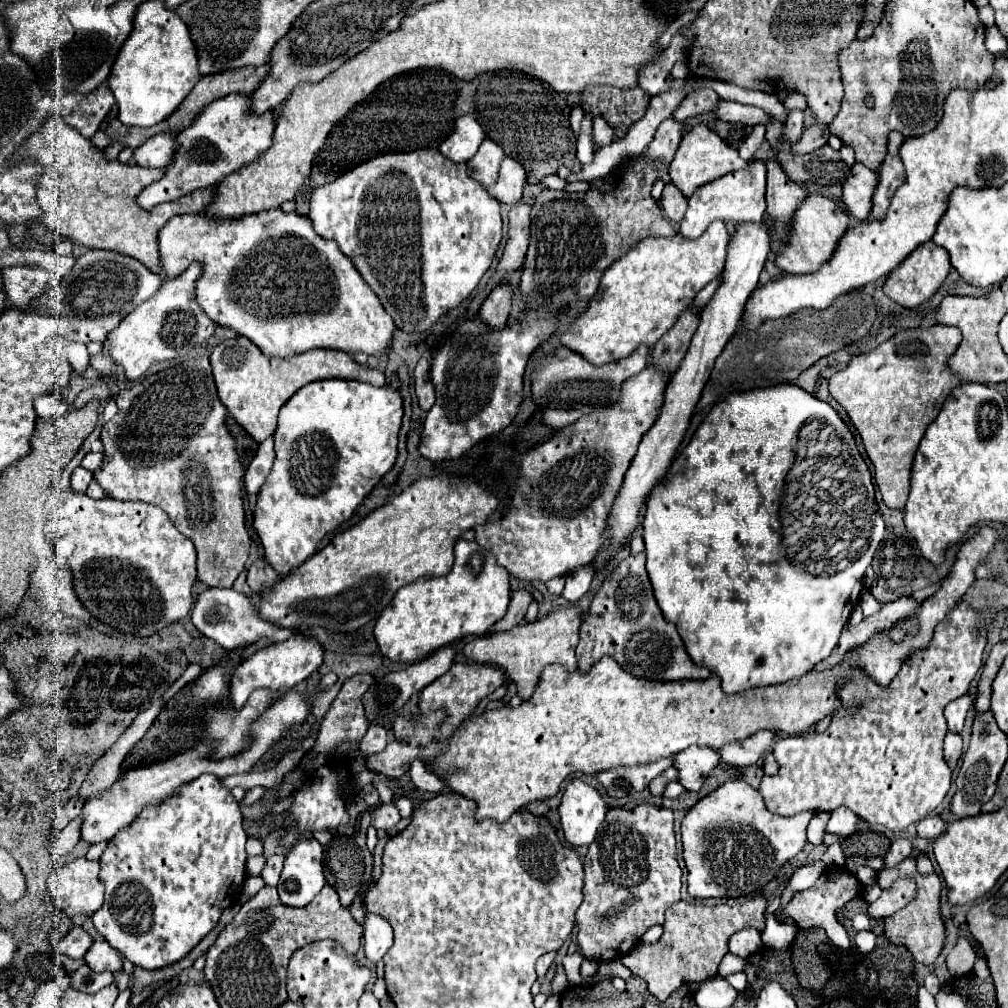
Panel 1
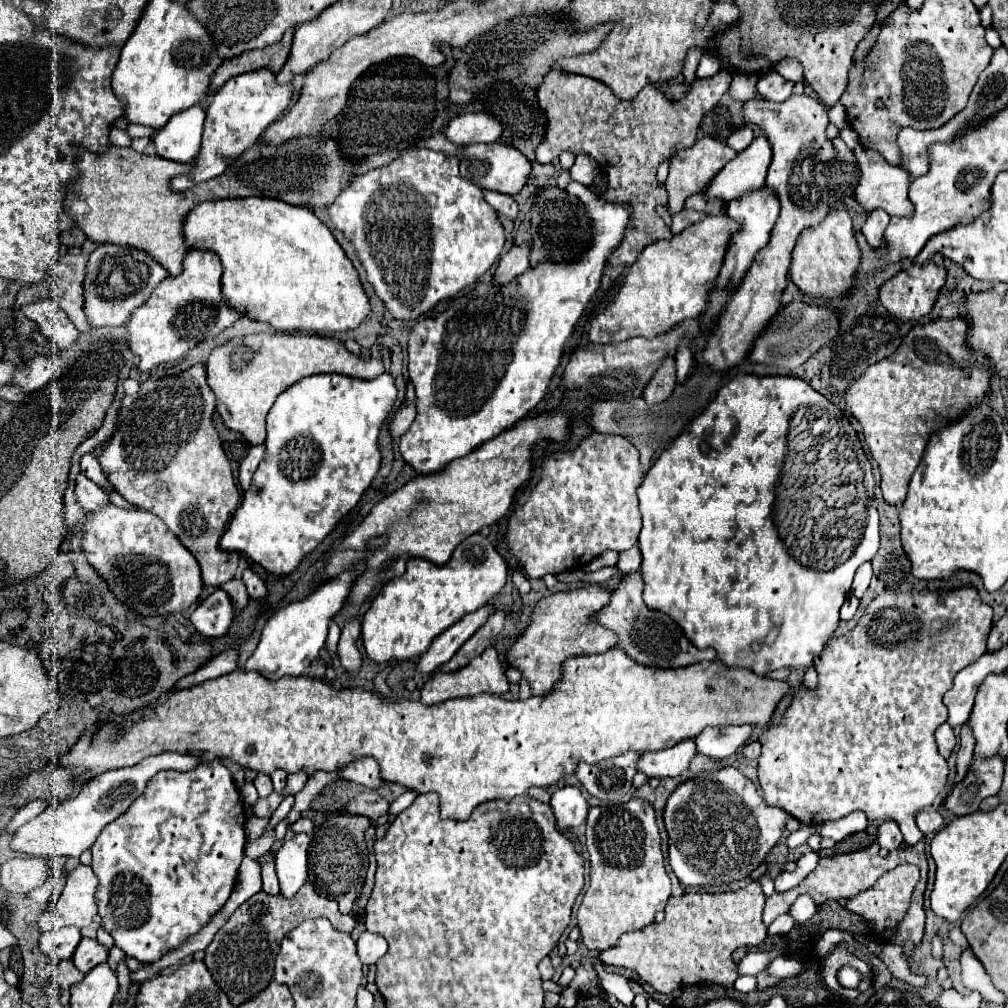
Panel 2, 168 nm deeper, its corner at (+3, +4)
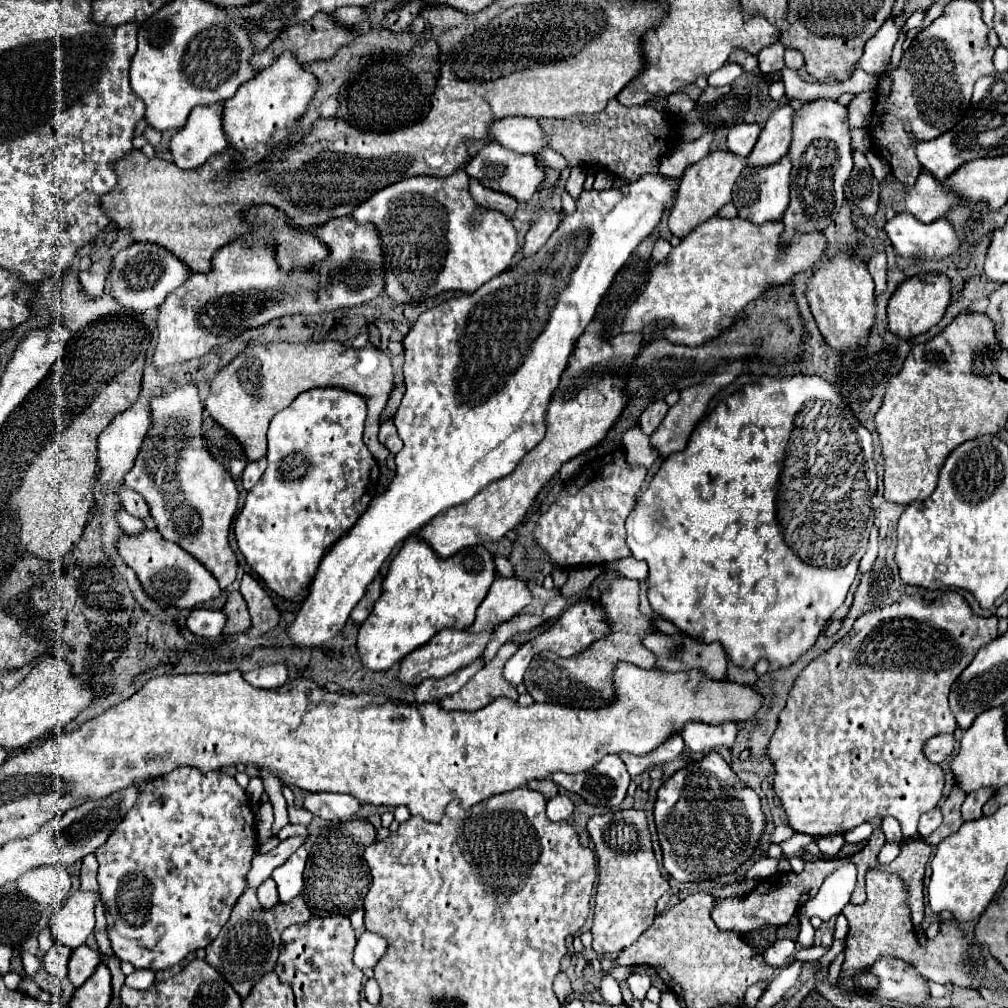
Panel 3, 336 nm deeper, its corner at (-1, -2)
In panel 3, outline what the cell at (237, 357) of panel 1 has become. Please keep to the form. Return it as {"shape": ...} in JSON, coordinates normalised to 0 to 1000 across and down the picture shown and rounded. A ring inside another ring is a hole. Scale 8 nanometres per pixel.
{"shape":[[[336,338],[291,342],[291,340],[269,340],[251,342],[241,346],[231,358],[215,368],[209,378],[207,394],[203,396],[203,408],[227,430],[231,430],[249,457],[259,455],[265,447],[265,424],[269,414],[283,406],[297,390],[313,384],[338,384],[356,390],[366,396],[366,412],[362,420],[362,441],[370,449],[376,461],[382,461],[384,445],[376,439],[376,410],[380,408],[384,394],[390,386],[388,356],[372,346],[368,340],[354,348],[342,344]]]}

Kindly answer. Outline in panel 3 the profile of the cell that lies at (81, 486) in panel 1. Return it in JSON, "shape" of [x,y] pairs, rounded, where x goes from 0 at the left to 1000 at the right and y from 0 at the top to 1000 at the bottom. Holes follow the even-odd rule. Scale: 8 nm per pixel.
{"shape":[[[116,505],[116,507],[114,507],[114,515],[116,515],[118,523],[120,523],[124,529],[138,529],[138,527],[144,523],[140,515],[128,511],[124,505]]]}

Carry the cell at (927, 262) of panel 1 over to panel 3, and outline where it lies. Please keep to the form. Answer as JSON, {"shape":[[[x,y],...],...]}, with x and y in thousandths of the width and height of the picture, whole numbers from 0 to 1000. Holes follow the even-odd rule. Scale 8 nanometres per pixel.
{"shape":[[[922,271],[920,275],[912,275],[912,273],[902,275],[894,283],[890,283],[890,287],[882,297],[880,303],[882,326],[896,336],[910,334],[934,318],[934,314],[941,305],[941,299],[943,299],[943,277],[939,273]]]}

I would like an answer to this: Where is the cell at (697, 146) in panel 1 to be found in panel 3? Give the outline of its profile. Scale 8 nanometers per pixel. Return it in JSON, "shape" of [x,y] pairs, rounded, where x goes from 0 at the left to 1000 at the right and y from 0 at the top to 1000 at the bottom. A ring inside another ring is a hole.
{"shape":[[[709,148],[701,152],[695,160],[688,162],[676,176],[674,182],[674,191],[672,191],[672,201],[668,209],[664,211],[664,227],[672,235],[680,235],[682,231],[688,229],[688,225],[699,221],[705,217],[719,201],[725,199],[725,188],[729,184],[729,178],[733,176],[737,168],[737,158],[731,156],[725,150]]]}

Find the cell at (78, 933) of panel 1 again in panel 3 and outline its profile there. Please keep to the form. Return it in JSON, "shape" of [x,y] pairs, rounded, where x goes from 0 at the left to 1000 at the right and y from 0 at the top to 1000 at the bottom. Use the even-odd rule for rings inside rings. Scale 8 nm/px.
{"shape":[[[53,936],[51,941],[45,945],[43,953],[45,953],[45,961],[55,967],[57,971],[63,971],[66,969],[66,955],[68,955],[68,949],[70,949],[72,941],[68,939],[63,939],[61,936]]]}

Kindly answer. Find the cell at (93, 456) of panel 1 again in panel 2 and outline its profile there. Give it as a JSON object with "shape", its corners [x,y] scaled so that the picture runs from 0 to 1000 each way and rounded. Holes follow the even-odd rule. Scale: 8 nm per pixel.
{"shape":[[[86,451],[86,453],[80,455],[80,467],[82,467],[92,479],[100,481],[104,487],[112,487],[112,481],[108,479],[108,475],[106,475],[106,471],[102,469],[102,465],[100,465],[100,461],[98,461],[98,457],[96,457],[94,451]]]}

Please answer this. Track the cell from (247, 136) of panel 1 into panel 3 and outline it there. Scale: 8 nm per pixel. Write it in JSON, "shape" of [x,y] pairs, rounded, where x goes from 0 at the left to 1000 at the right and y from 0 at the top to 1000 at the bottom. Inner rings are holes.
{"shape":[[[289,51],[277,55],[267,66],[241,82],[237,90],[221,102],[221,130],[227,146],[239,154],[249,152],[255,160],[263,156],[273,142],[279,142],[283,134],[291,130],[293,120],[303,112],[313,86],[314,78],[293,61]]]}

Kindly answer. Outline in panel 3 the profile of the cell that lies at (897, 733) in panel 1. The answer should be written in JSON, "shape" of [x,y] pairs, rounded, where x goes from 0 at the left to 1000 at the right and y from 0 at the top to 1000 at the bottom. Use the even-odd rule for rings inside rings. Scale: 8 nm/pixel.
{"shape":[[[936,586],[936,590],[926,594],[926,596],[920,596],[914,590],[900,590],[894,596],[888,596],[888,598],[882,598],[882,600],[876,600],[876,602],[868,602],[868,604],[856,608],[848,616],[846,624],[836,634],[832,634],[822,646],[818,646],[811,654],[807,654],[793,668],[793,672],[789,674],[789,678],[783,686],[781,699],[773,709],[773,719],[771,719],[771,723],[769,723],[769,727],[763,735],[761,751],[769,761],[769,779],[767,779],[767,783],[769,783],[771,791],[777,797],[777,805],[783,813],[783,818],[789,824],[801,826],[805,830],[809,830],[809,828],[818,830],[818,828],[826,828],[826,826],[838,826],[838,824],[842,824],[842,822],[846,822],[854,816],[876,813],[876,811],[884,809],[894,816],[898,832],[908,832],[912,811],[932,797],[932,793],[936,789],[936,781],[938,781],[936,763],[932,759],[924,757],[916,749],[916,741],[918,741],[920,733],[924,733],[932,727],[941,727],[941,725],[949,723],[947,711],[943,709],[941,699],[939,699],[941,684],[947,678],[947,674],[951,672],[951,666],[955,666],[955,662],[959,662],[963,658],[963,654],[971,646],[971,642],[983,638],[987,632],[989,632],[989,612],[987,610],[983,610],[983,612],[967,610],[963,606],[961,598],[955,594],[955,590],[951,590],[949,586],[947,588],[945,586]]]}

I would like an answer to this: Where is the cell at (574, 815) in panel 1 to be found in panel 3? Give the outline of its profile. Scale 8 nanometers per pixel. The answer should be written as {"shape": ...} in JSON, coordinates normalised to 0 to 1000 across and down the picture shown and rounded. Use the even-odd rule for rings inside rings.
{"shape":[[[553,789],[547,795],[543,795],[543,811],[547,814],[564,814],[568,809],[568,795],[563,789]]]}

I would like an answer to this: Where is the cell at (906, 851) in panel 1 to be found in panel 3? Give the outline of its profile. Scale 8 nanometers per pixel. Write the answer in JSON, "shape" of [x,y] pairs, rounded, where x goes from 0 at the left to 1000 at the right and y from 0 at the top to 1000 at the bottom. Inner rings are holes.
{"shape":[[[878,811],[876,816],[874,816],[874,822],[876,822],[878,830],[880,830],[880,836],[896,836],[894,820],[886,811]]]}

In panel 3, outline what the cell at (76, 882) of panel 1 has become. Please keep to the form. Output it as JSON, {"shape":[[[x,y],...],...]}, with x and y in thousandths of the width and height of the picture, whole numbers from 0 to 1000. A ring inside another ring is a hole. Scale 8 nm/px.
{"shape":[[[76,882],[63,898],[63,902],[51,910],[49,920],[53,924],[53,932],[76,941],[84,936],[84,932],[94,922],[94,884]]]}

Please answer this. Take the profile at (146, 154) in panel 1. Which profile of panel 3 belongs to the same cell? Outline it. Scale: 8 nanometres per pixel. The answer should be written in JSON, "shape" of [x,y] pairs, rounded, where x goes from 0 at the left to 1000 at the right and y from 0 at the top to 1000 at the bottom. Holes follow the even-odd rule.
{"shape":[[[221,102],[207,106],[193,106],[186,118],[186,124],[178,128],[168,140],[172,160],[180,168],[195,168],[209,154],[225,148],[225,140],[219,126]]]}

